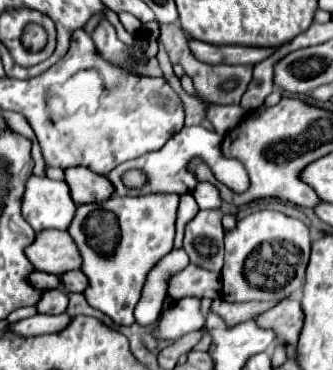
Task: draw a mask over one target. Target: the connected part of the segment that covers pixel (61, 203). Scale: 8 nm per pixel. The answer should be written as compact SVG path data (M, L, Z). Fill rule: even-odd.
M29 177L23 197L23 217L35 231L67 231L75 211L77 205L71 199L71 189L65 185L65 181Z

